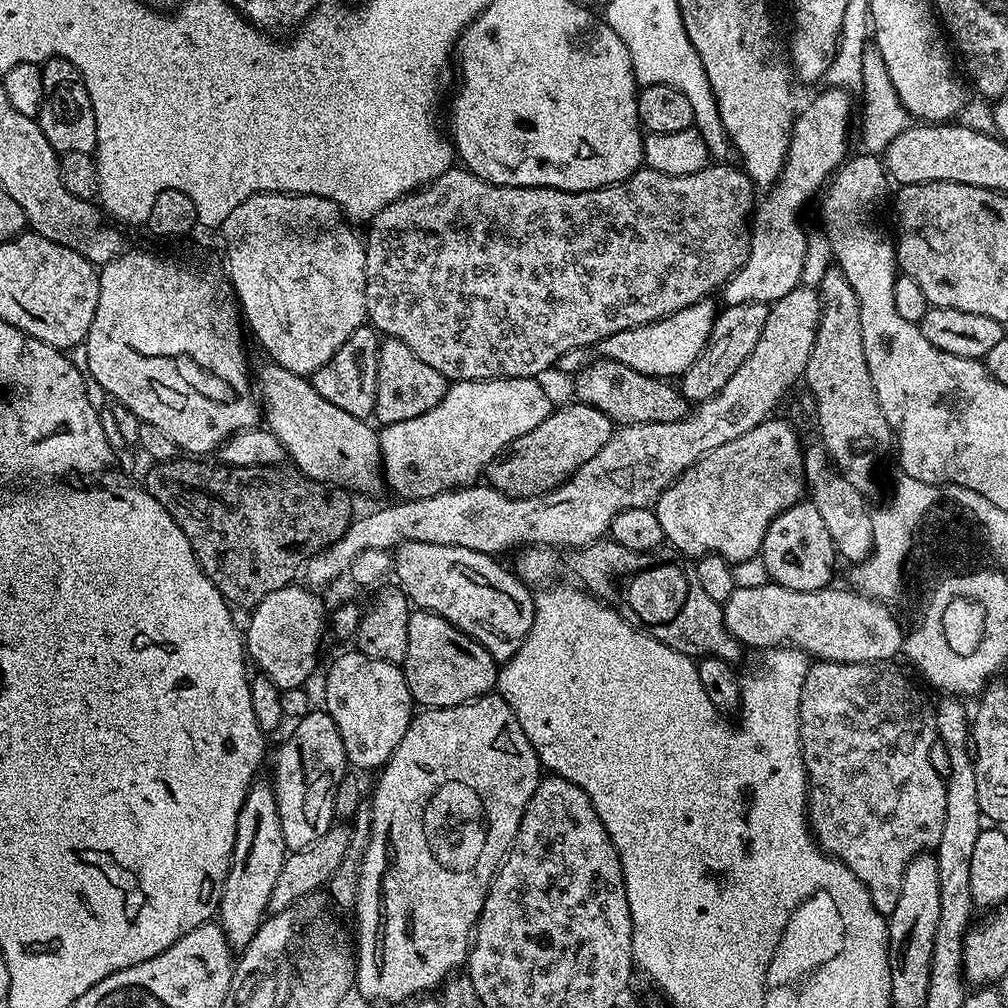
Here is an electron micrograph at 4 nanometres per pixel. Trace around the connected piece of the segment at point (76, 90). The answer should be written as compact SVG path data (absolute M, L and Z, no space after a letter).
M61 56L45 59L40 73L42 74L42 106L38 123L42 134L46 134L46 142L50 142L50 146L58 154L95 153L96 119L94 106L90 102L90 94L86 90L84 75L69 60Z

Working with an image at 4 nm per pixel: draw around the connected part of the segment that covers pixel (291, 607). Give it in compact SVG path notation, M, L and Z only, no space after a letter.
M289 586L282 590L274 590L274 594L266 594L258 606L251 609L250 628L246 632L246 656L253 665L257 664L259 675L270 678L278 689L304 688L307 680L311 678L316 663L320 660L320 643L324 640L326 632L326 612L324 604L307 587L296 588Z

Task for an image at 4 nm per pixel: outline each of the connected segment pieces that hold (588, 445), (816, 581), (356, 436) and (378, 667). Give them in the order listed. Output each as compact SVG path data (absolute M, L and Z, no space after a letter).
M571 403L565 408L557 407L542 422L538 422L530 434L514 438L514 442L507 444L503 452L498 452L487 466L487 483L512 498L543 496L571 480L581 466L590 462L590 458L594 458L594 454L598 454L598 450L602 450L612 437L614 423L594 406Z
M797 502L775 516L766 530L762 559L766 562L766 570L773 584L807 592L829 587L833 583L832 563L837 562L838 555L816 505Z
M265 362L258 380L262 416L265 421L268 419L266 427L280 439L285 453L299 471L319 484L329 483L353 493L376 492L380 484L382 488L380 437L368 420L338 410L334 402L326 402L326 398L312 388L311 379L286 370L281 364Z
M355 650L342 653L333 662L332 669L324 680L323 707L330 714L330 718L334 718L334 726L338 726L344 753L353 769L383 768L394 754L398 742L402 742L402 734L406 734L414 715L414 701L410 694L410 686L404 677L403 667L400 664L375 660Z

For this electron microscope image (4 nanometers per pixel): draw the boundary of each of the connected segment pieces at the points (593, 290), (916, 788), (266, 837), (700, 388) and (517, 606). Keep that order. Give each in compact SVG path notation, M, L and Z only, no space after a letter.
M712 162L708 167L698 170L694 174L682 174L681 176L671 176L670 174L662 174L653 168L642 166L630 178L626 178L617 184L611 184L605 188L598 190L590 190L589 192L563 192L562 190L554 190L553 188L511 188L505 184L488 184L485 180L480 180L472 172L463 166L453 166L446 174L442 174L437 180L432 180L425 184L423 188L417 188L415 192L409 192L400 200L396 200L392 204L387 204L384 209L377 212L367 225L368 236L364 240L364 253L366 254L366 310L368 311L367 319L370 321L371 327L375 328L377 333L383 334L385 337L397 340L398 342L406 342L406 346L410 346L410 350L414 350L414 354L418 354L418 358L422 358L422 362L426 362L426 366L434 366L434 370L438 370L438 374L442 374L444 379L449 382L457 380L498 380L504 378L536 378L544 372L548 367L555 365L562 354L566 354L566 350L574 350L575 348L586 348L595 346L600 340L610 338L614 334L618 334L622 330L630 330L637 328L643 324L653 324L655 320L661 320L664 316L674 314L678 310L682 310L686 306L690 306L694 302L711 297L712 291L719 289L726 283L733 274L741 268L746 262L748 251L750 250L750 242L752 241L752 225L746 214L753 214L754 199L752 200L752 192L754 193L754 185L751 179L739 167L731 168L728 162Z
M821 660L809 667L800 699L800 745L808 775L808 827L820 849L841 860L862 881L885 918L898 902L902 874L906 874L912 857L935 849L942 838L946 810L946 780L930 766L924 744L924 724L933 723L933 709L928 709L923 694L896 666L892 662L839 664Z
M253 783L242 802L234 834L230 870L226 874L226 882L220 895L218 923L234 950L250 946L250 938L258 934L260 925L266 919L270 894L274 894L274 882L278 882L278 873L290 851L282 834L276 789L271 783L260 783Z
M746 302L727 305L717 315L714 326L710 330L710 338L701 350L700 357L685 370L683 376L679 377L678 389L687 401L709 400L711 396L722 390L722 386L726 386L726 382L730 382L734 370L738 370L738 366L746 362L750 350L754 350L762 334L762 326L766 326L768 310L769 305Z
M406 542L401 544L399 548L395 549L394 552L394 576L397 576L400 581L398 581L398 587L405 596L408 597L409 601L417 609L433 612L438 614L442 618L446 618L446 622L450 622L458 630L462 630L468 637L472 640L476 640L480 643L487 652L493 656L497 662L503 662L508 660L513 656L518 650L518 646L522 646L522 642L530 634L532 629L532 623L534 622L534 610L536 609L536 602L534 599L534 592L529 585L524 584L515 574L515 571L511 567L503 568L499 564L497 557L495 555L479 552L478 550L466 550L462 546L438 546L434 542Z

